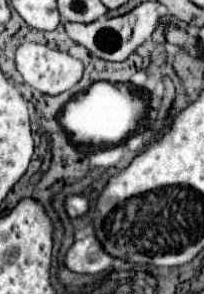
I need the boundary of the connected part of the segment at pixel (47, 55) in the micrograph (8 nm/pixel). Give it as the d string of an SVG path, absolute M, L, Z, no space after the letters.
M24 42L16 50L16 70L32 88L56 96L80 82L84 66L68 52Z

